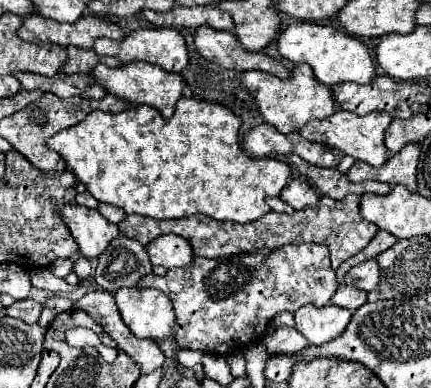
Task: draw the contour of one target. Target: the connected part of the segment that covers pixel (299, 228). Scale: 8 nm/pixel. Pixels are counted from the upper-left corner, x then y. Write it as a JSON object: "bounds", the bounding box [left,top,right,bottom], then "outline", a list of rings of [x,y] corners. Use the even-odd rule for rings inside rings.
{"bounds":[118,195,378,270],"outline":[[[346,195],[340,201],[322,197],[318,207],[294,211],[292,215],[268,211],[264,217],[256,219],[256,223],[248,223],[248,225],[240,225],[240,223],[232,223],[232,221],[216,221],[216,219],[208,219],[206,215],[192,215],[192,217],[170,219],[170,221],[158,221],[158,219],[150,219],[150,217],[142,217],[142,215],[126,215],[118,223],[118,227],[124,235],[140,241],[142,245],[148,245],[152,239],[156,239],[164,233],[180,235],[190,241],[196,257],[226,257],[226,255],[234,255],[234,253],[258,251],[262,247],[278,249],[288,243],[320,243],[320,245],[328,247],[334,270],[338,269],[346,259],[356,255],[358,251],[362,251],[366,247],[366,243],[372,241],[372,237],[378,233],[378,227],[374,223],[368,223],[366,219],[362,219],[358,195]]]}

